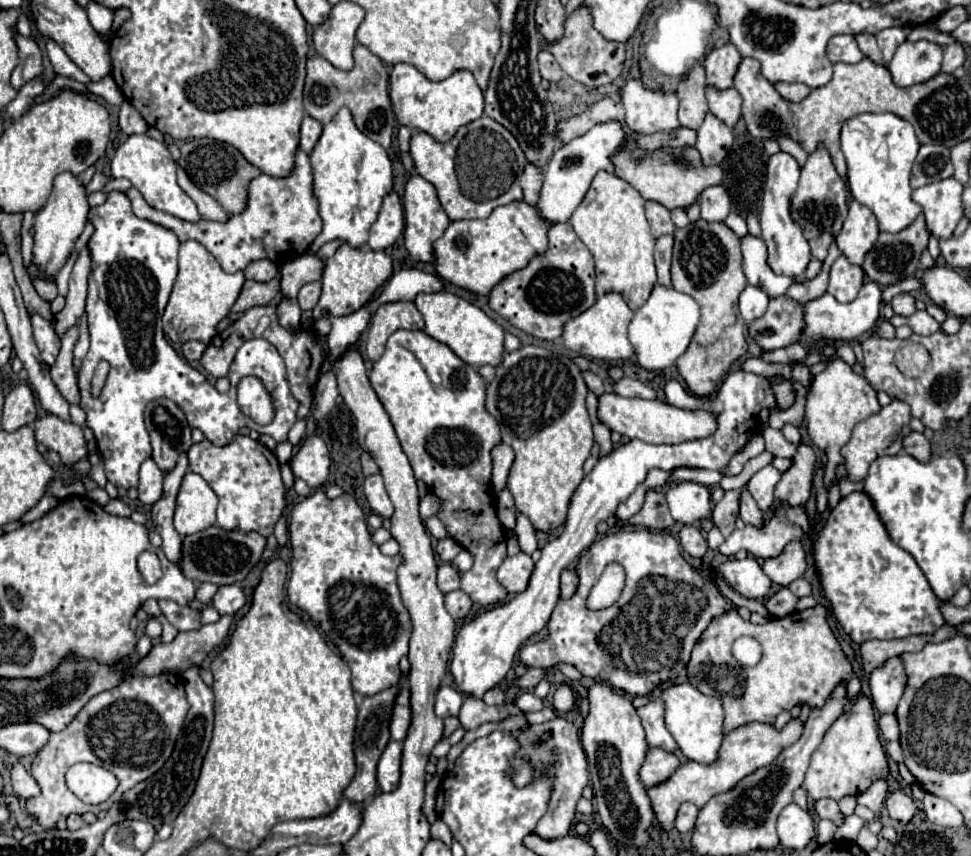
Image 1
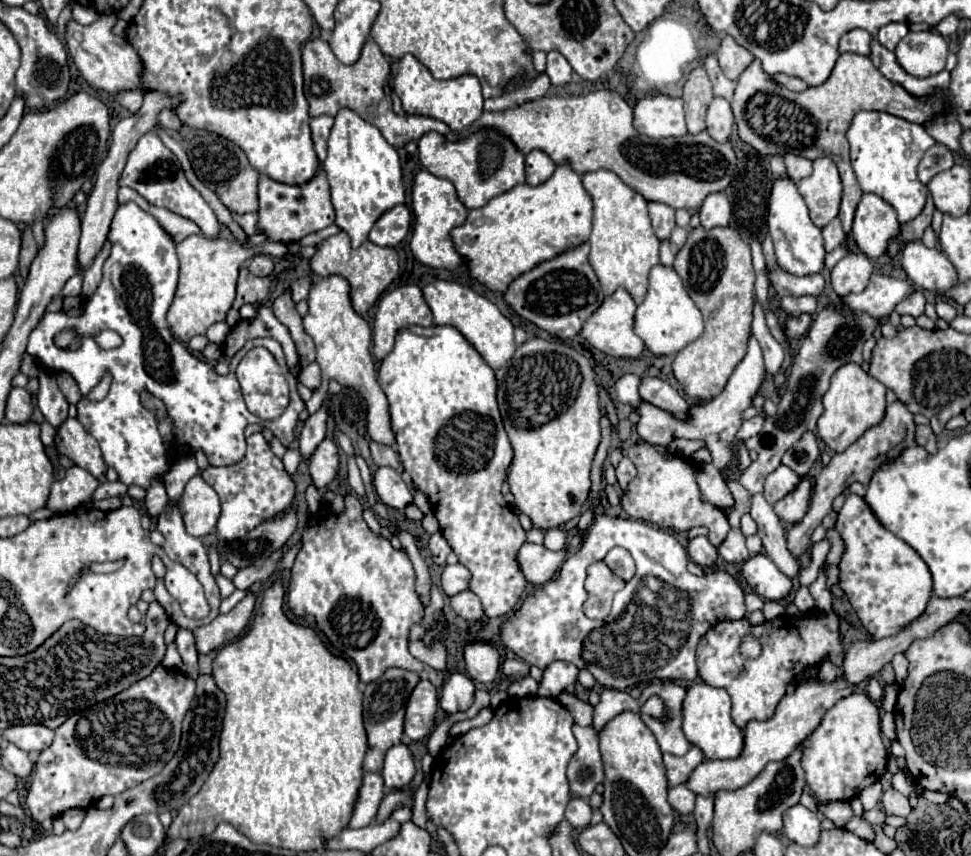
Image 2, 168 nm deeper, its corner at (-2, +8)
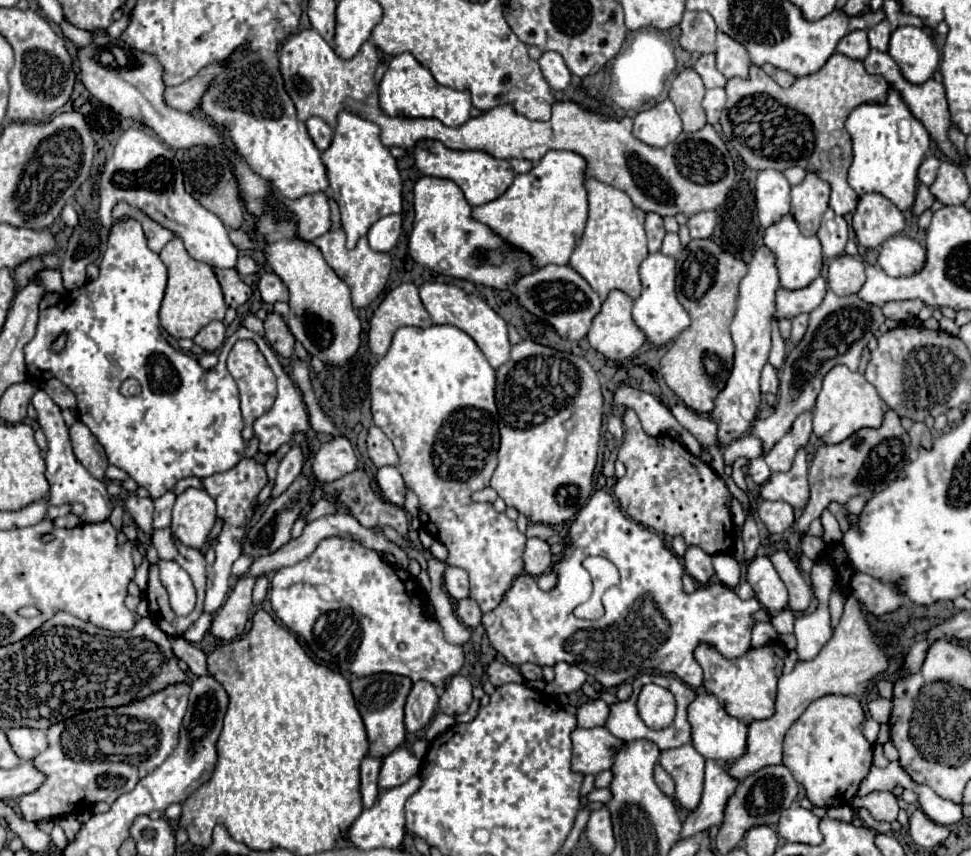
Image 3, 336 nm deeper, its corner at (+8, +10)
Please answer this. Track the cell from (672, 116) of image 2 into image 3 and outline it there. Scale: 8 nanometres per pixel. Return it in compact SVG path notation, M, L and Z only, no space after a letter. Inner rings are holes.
M663 100L639 112L633 122L633 134L653 148L663 148L681 134L681 118L671 100Z

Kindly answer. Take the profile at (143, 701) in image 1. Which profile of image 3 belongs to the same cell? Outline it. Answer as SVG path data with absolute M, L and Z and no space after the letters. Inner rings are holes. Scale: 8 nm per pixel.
M177 684L157 694L151 694L145 700L121 708L89 710L65 722L53 724L47 730L47 740L49 740L47 750L41 752L37 758L33 758L35 766L47 774L47 782L35 794L19 798L17 806L21 810L21 816L31 822L39 822L41 818L55 820L57 816L65 814L79 814L83 808L91 808L95 802L113 804L121 794L131 792L141 778L159 768L165 762L165 758L175 750L179 740L179 728L187 710L189 690L191 690L189 684Z

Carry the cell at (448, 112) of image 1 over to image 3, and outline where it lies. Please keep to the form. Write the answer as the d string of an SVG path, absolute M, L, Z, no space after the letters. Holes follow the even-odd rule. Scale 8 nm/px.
M409 52L393 56L389 68L379 82L379 104L387 116L405 118L437 118L445 126L461 126L471 116L471 94L467 90L459 92L449 86L441 86L433 74L421 66Z

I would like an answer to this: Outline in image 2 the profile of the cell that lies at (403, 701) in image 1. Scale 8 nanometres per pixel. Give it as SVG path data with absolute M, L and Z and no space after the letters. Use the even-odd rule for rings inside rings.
M421 680L405 710L405 736L411 740L421 740L431 732L433 718L437 710L437 688L429 680Z

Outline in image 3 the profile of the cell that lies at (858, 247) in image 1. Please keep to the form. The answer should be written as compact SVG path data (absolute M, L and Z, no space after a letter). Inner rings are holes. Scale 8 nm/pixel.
M865 194L859 198L853 216L853 230L863 248L877 248L889 236L905 228L903 212L883 194Z

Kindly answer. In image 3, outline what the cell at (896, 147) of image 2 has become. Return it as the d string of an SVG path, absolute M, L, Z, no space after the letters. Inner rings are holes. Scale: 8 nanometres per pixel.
M889 88L883 104L857 106L845 124L853 138L853 164L849 170L849 184L863 196L877 192L887 196L899 210L907 210L915 202L917 168L929 150L929 132L909 112L907 104L895 88Z

